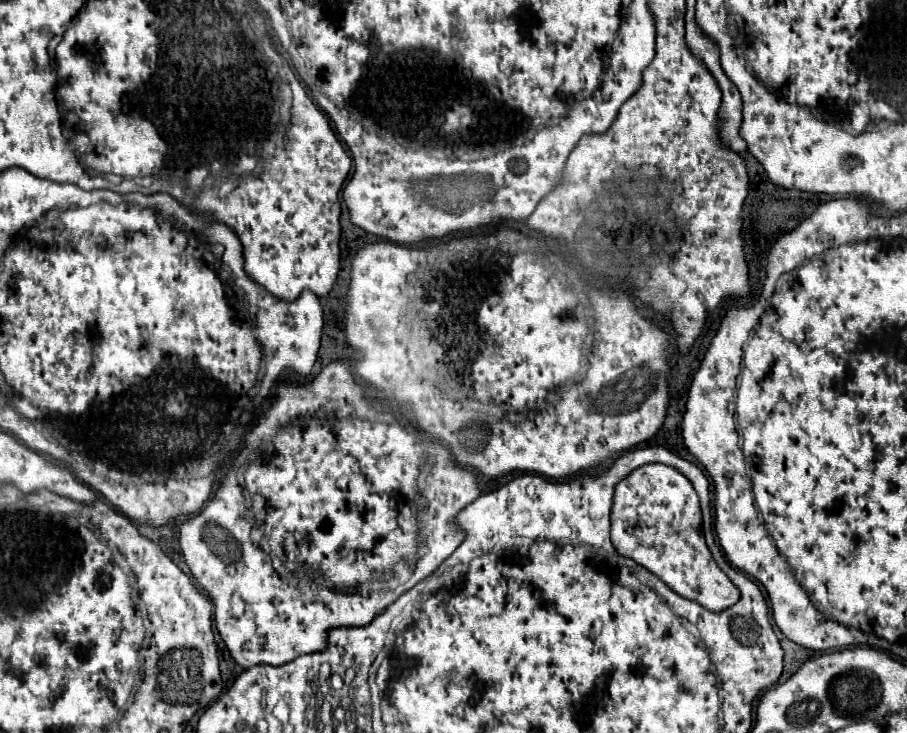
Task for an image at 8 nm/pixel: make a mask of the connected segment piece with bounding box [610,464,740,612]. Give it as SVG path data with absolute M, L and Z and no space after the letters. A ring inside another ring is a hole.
M646 464L628 474L616 484L610 522L616 550L648 568L680 596L702 604L710 612L722 612L740 600L740 590L718 568L704 542L698 494L678 470L664 464Z

